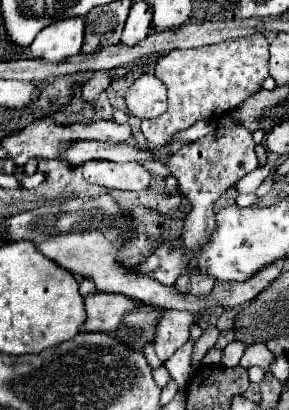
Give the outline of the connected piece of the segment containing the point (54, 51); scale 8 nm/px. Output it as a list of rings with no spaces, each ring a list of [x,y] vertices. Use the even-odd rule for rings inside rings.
[[[64,19],[60,23],[52,23],[36,35],[30,53],[36,59],[44,59],[50,63],[64,61],[82,49],[84,41],[84,21],[82,19]]]

